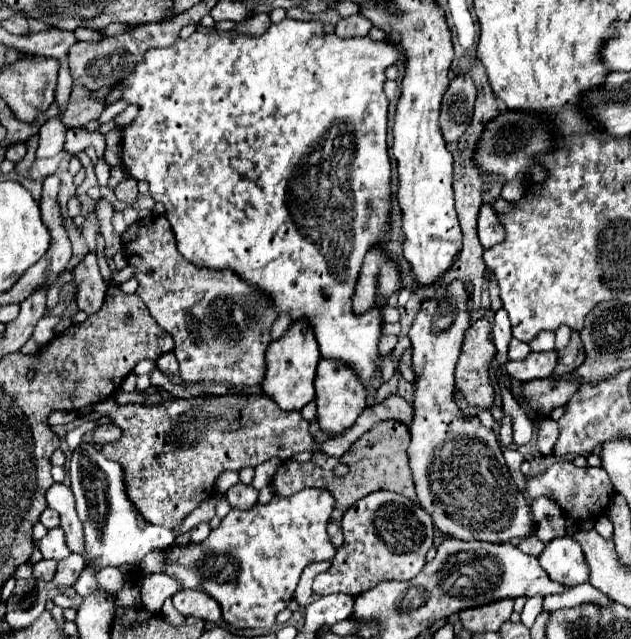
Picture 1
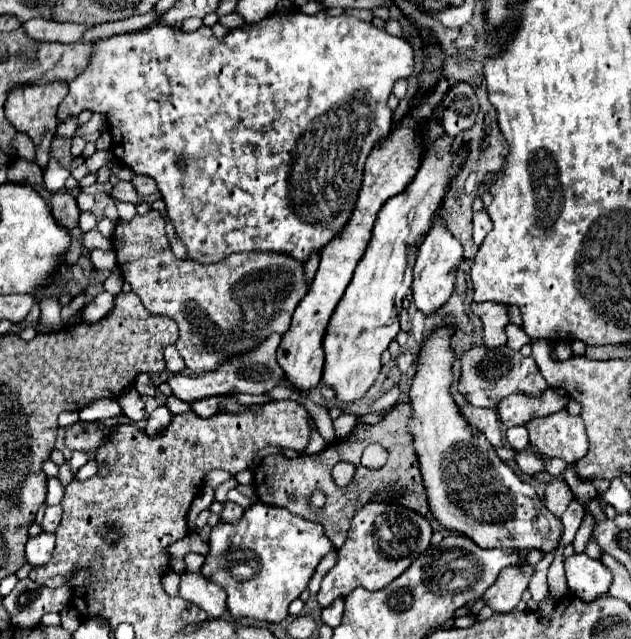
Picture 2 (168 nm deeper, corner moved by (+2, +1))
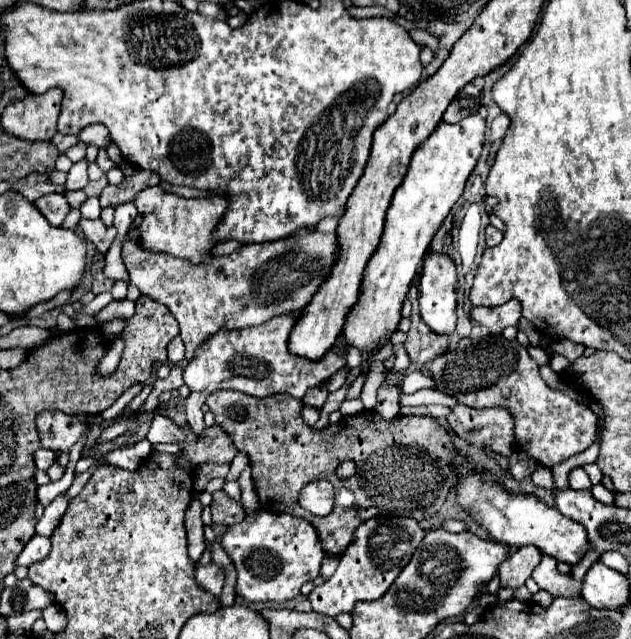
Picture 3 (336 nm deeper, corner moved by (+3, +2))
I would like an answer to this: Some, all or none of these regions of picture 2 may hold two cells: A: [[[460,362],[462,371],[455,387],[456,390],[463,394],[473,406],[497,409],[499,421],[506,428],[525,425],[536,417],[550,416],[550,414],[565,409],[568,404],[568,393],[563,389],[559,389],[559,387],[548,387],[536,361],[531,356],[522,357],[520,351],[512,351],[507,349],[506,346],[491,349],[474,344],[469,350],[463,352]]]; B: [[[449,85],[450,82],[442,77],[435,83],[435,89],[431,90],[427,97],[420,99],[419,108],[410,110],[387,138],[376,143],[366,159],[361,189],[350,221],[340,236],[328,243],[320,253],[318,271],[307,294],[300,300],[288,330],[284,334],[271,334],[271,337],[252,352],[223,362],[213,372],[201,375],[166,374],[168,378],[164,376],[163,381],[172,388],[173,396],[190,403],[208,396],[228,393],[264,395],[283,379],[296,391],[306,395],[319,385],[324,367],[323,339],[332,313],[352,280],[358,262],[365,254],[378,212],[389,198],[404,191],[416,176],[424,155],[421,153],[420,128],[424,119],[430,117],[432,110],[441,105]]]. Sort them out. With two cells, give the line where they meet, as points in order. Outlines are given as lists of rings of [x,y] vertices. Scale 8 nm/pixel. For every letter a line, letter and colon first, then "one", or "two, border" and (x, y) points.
A: two, border (548, 387), (539, 394), (509, 393), (496, 405), (497, 408)
B: two, border (281, 334), (275, 358), (285, 378)

